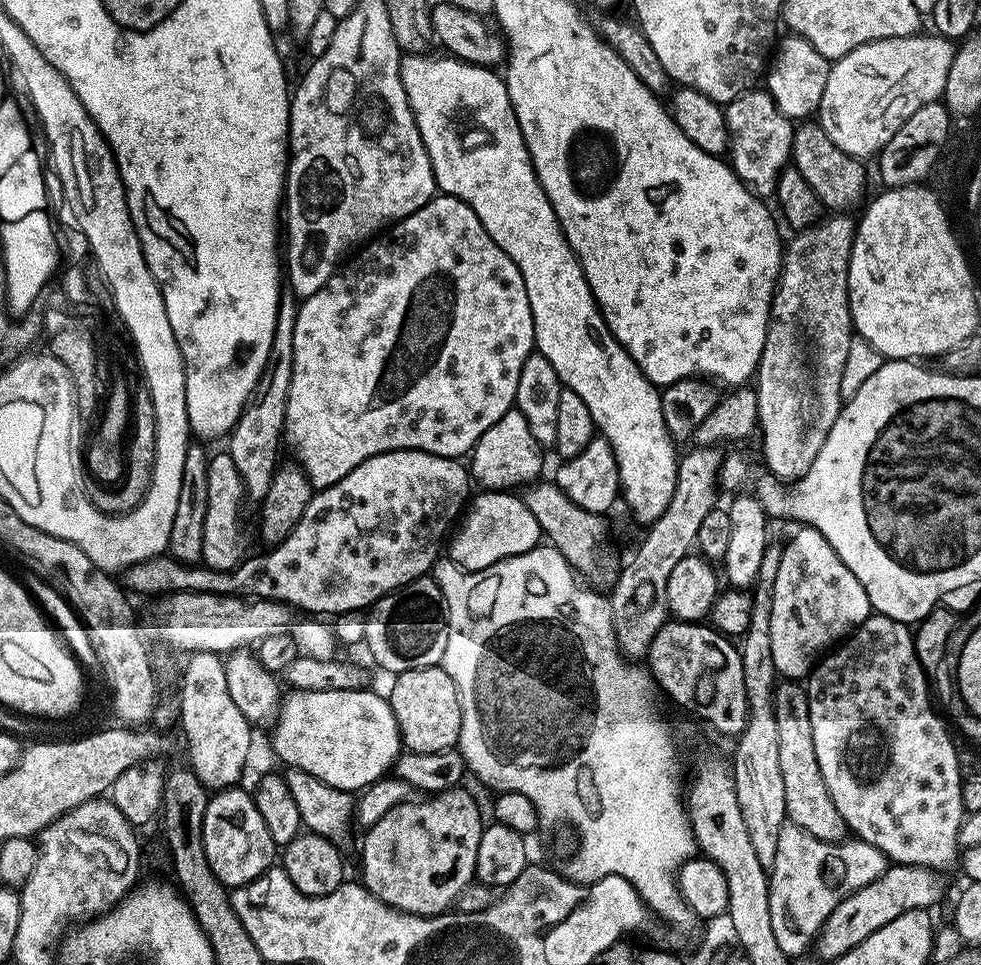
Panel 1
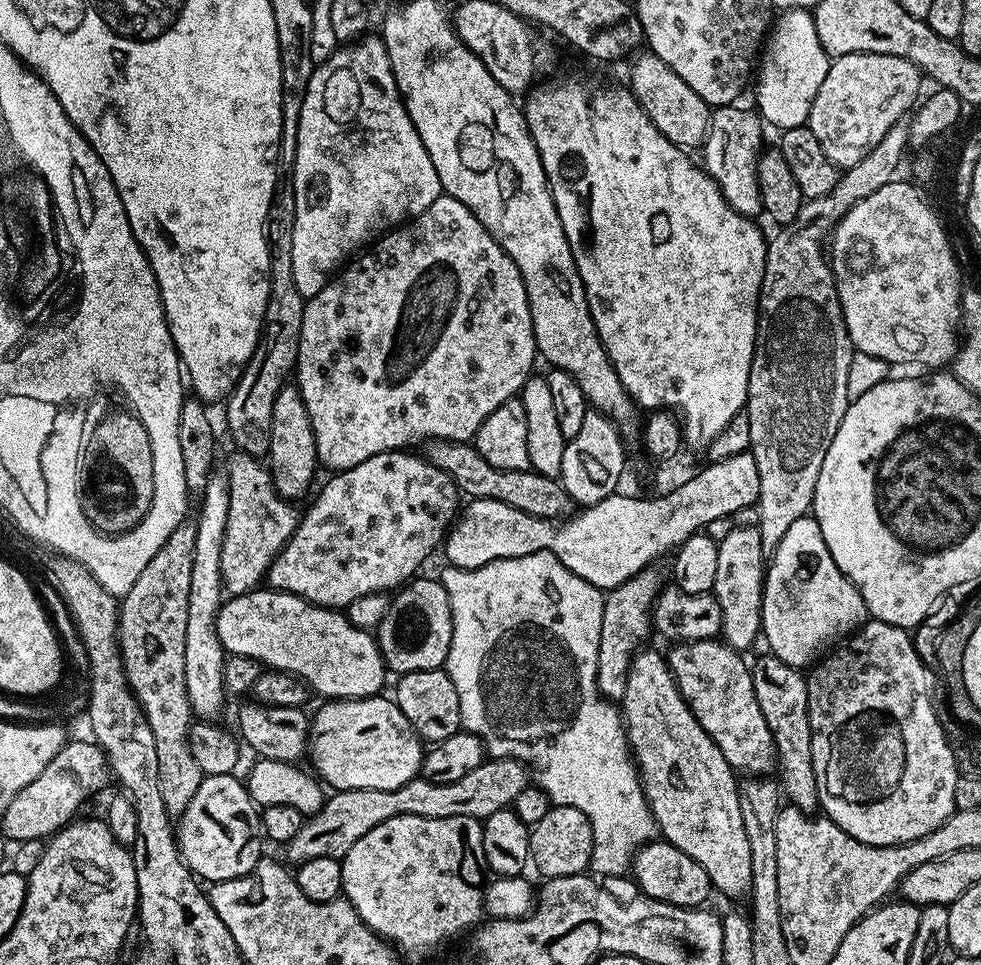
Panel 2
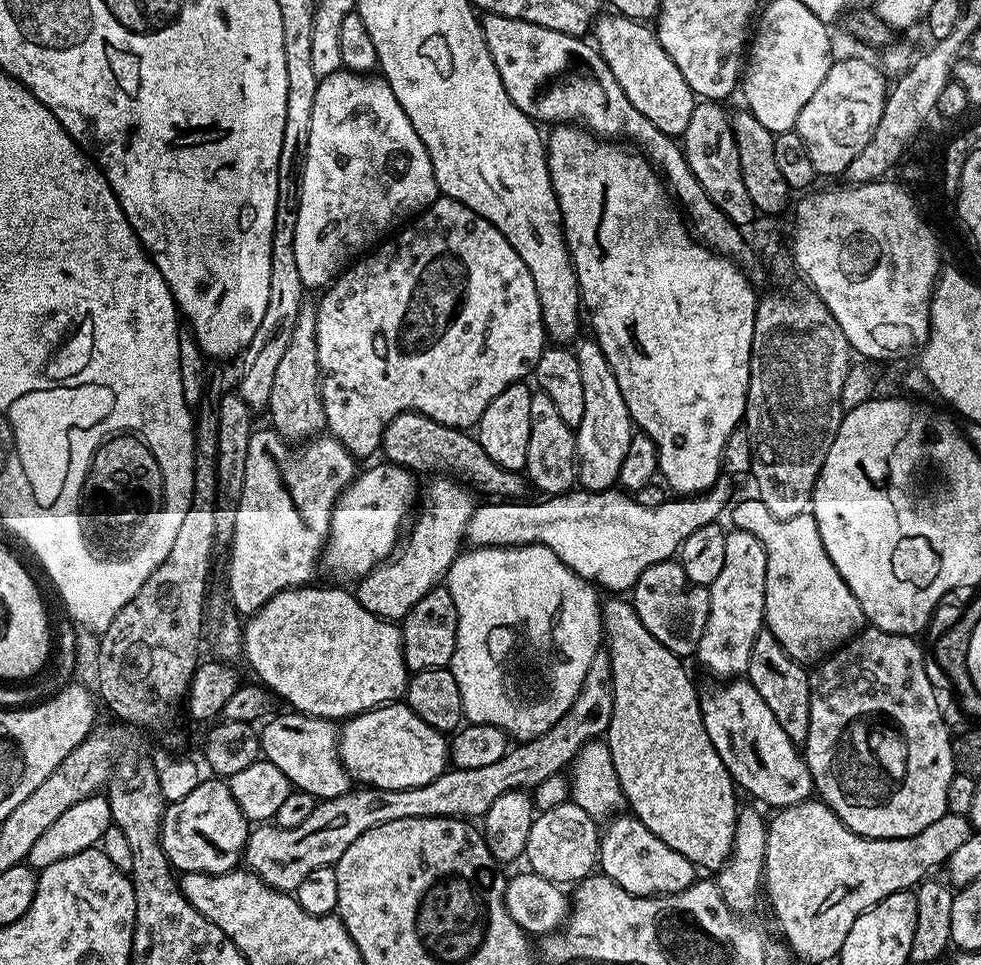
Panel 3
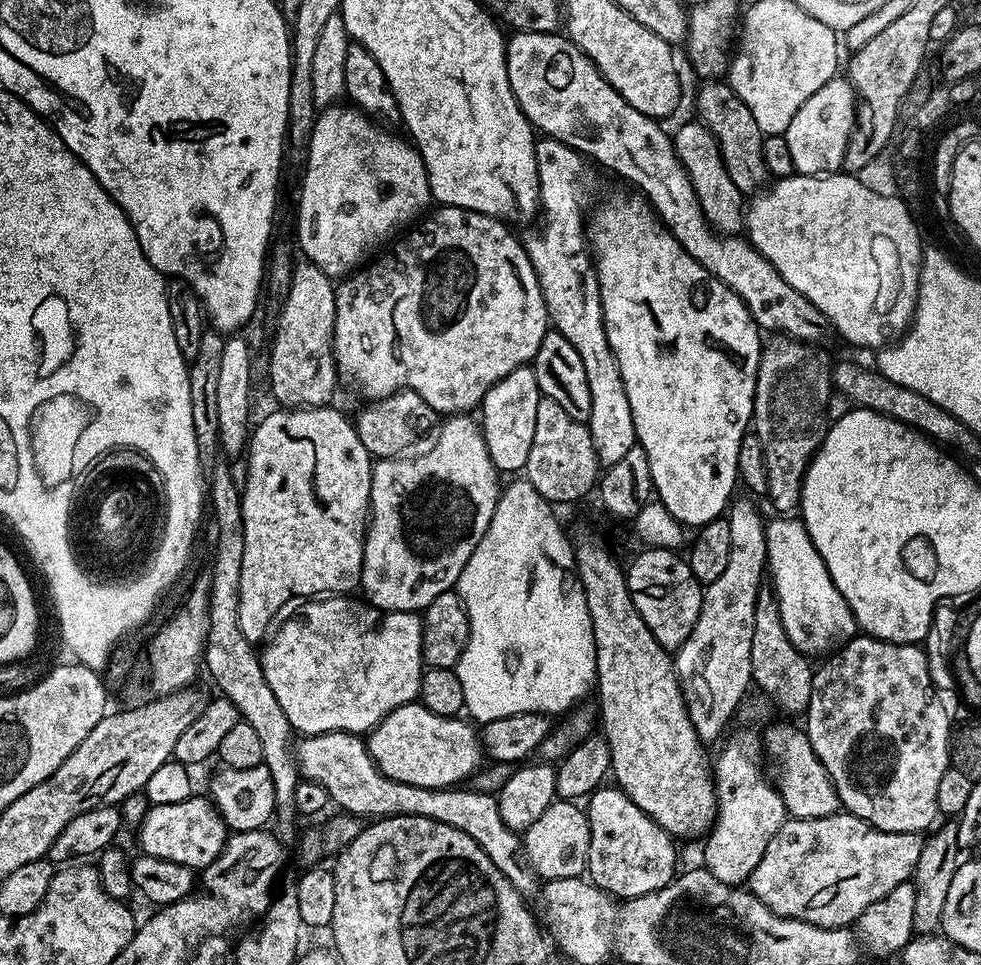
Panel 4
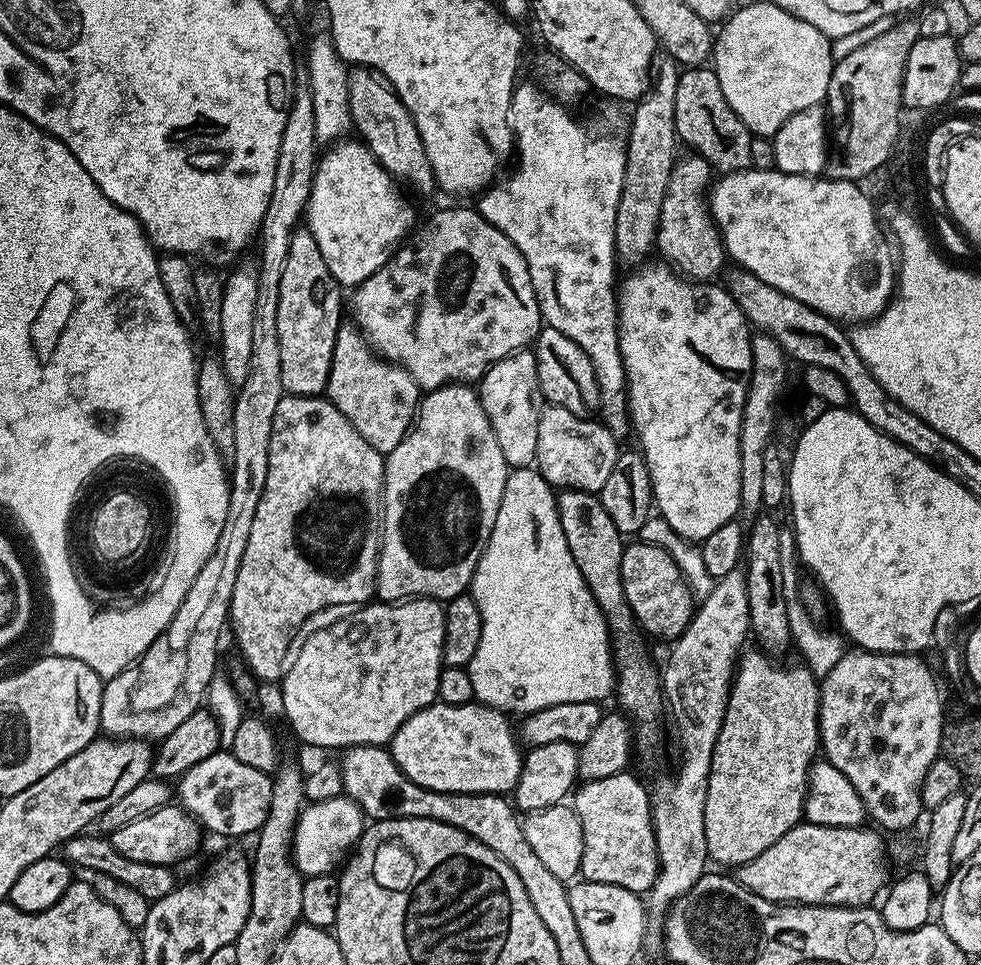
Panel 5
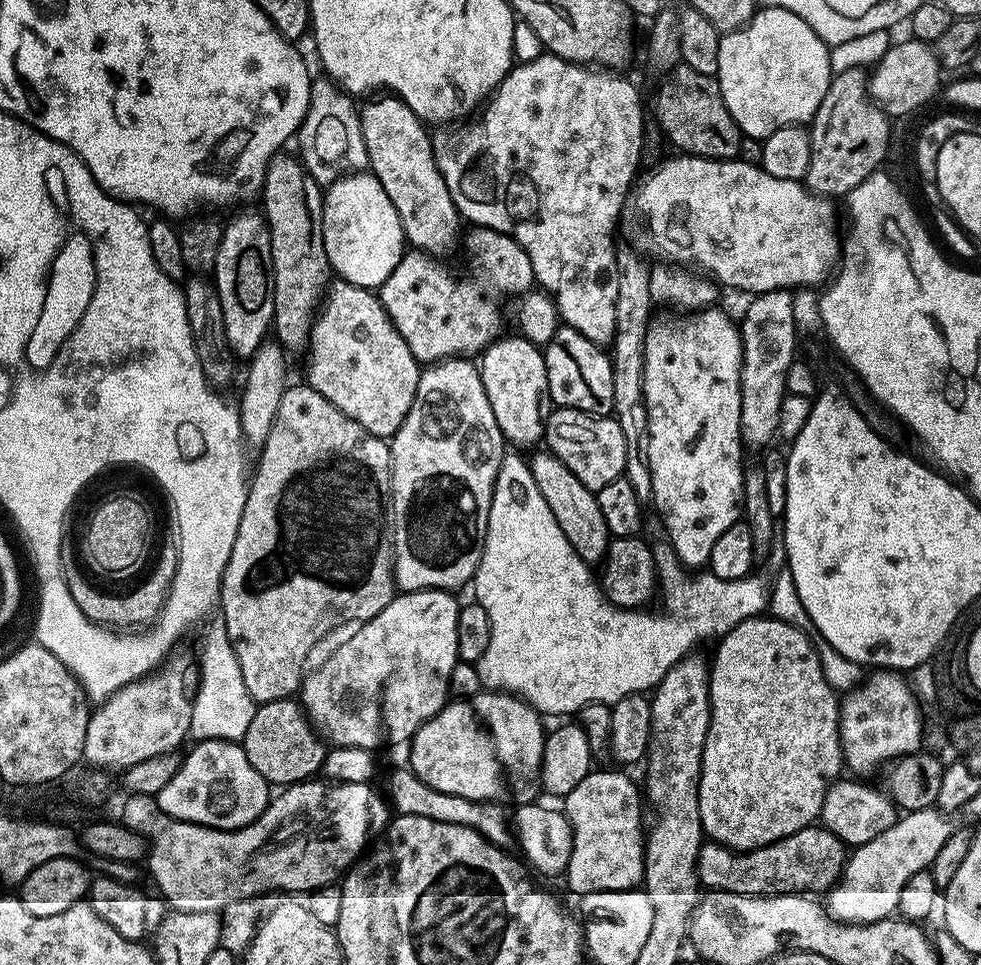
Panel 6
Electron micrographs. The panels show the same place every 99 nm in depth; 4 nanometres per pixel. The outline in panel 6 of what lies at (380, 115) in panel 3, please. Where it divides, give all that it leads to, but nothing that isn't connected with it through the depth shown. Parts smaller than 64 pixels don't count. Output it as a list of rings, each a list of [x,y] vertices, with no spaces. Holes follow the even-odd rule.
[[[361,170],[327,185],[322,214],[322,242],[326,246],[328,267],[339,279],[354,286],[379,290],[394,274],[394,266],[406,251],[406,241],[398,210],[390,202],[382,182],[371,171]]]

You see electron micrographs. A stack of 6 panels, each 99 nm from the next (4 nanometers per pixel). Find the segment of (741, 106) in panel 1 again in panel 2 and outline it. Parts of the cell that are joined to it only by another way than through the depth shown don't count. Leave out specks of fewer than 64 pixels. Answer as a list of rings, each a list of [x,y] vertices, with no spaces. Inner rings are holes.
[[[716,106],[708,117],[708,133],[702,145],[704,160],[702,167],[714,178],[714,182],[722,190],[726,202],[738,214],[759,217],[763,213],[762,194],[758,190],[756,167],[760,161],[760,153],[765,147],[765,125],[755,111],[740,108],[741,106]]]

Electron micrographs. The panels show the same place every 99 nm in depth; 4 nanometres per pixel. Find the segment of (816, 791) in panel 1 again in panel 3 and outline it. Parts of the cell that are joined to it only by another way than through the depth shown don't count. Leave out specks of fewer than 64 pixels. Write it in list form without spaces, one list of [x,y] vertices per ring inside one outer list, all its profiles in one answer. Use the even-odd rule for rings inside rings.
[[[762,630],[758,638],[754,638],[754,646],[750,649],[750,662],[746,678],[762,694],[762,702],[770,706],[774,718],[778,718],[778,726],[786,730],[786,738],[790,738],[796,745],[802,746],[806,742],[806,734],[810,730],[810,686],[809,673],[805,665],[796,661],[782,648],[782,643],[774,634]]]

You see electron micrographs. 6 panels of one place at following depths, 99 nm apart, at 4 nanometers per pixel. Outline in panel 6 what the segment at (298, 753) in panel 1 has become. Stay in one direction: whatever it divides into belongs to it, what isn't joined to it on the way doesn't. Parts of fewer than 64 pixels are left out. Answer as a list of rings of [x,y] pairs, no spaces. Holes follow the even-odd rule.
[[[482,690],[472,700],[453,699],[445,704],[444,709],[434,718],[430,718],[425,724],[413,734],[408,752],[407,763],[410,765],[414,775],[419,780],[426,782],[426,786],[430,786],[434,790],[438,790],[442,794],[458,794],[467,800],[486,800],[489,802],[505,802],[512,796],[513,805],[531,804],[537,799],[536,795],[541,795],[542,785],[540,782],[540,767],[542,766],[542,754],[544,753],[544,740],[546,737],[545,721],[542,719],[541,713],[532,708],[525,700],[518,696],[512,695],[511,692],[494,692],[491,690]]]

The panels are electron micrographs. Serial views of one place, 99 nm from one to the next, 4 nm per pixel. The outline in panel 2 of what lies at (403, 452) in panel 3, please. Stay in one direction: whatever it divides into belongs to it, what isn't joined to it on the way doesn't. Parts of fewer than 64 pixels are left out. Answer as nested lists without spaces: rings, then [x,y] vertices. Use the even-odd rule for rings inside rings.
[[[430,440],[423,448],[424,459],[438,466],[438,470],[450,474],[450,478],[465,497],[473,500],[497,499],[498,502],[514,506],[526,514],[553,522],[567,517],[573,511],[574,502],[559,479],[543,476],[531,470],[502,470],[490,466],[490,462],[482,458],[475,446],[463,440]]]

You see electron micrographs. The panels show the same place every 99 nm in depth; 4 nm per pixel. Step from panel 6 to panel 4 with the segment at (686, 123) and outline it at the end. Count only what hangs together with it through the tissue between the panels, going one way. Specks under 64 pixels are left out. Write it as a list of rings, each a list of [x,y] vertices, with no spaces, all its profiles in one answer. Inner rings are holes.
[[[719,79],[701,83],[701,88],[696,92],[696,112],[701,124],[705,124],[710,134],[716,136],[716,141],[722,154],[722,162],[726,166],[726,174],[730,174],[734,186],[745,194],[755,194],[769,183],[770,177],[766,158],[762,158],[762,142],[764,132],[754,122],[754,114],[750,114],[750,106],[734,94],[734,90],[727,82]]]

